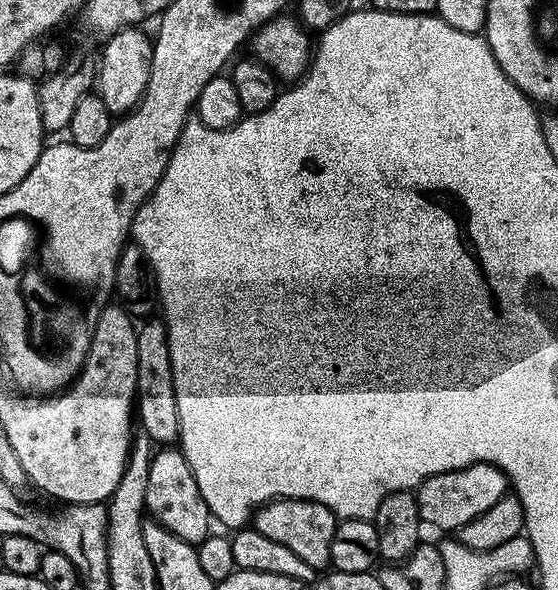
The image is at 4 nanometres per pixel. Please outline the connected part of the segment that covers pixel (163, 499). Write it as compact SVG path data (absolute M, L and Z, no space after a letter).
M160 448L153 453L146 483L146 510L151 521L162 524L162 528L174 532L174 536L186 540L192 546L197 547L210 537L214 519L206 500L202 500L202 492L198 492L198 480L194 480L194 472L183 450Z

